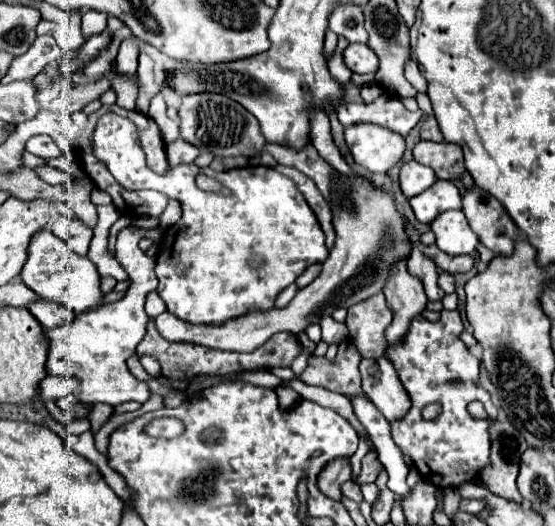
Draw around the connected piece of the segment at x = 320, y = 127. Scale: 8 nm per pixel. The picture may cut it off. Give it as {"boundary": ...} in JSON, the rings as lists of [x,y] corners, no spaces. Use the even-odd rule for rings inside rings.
{"boundary":[[[315,115],[315,123],[311,123],[311,139],[315,143],[315,149],[319,151],[319,155],[331,163],[341,175],[345,177],[353,177],[353,169],[345,163],[345,159],[341,157],[339,149],[335,147],[331,133],[329,133],[329,119],[327,115]]]}

